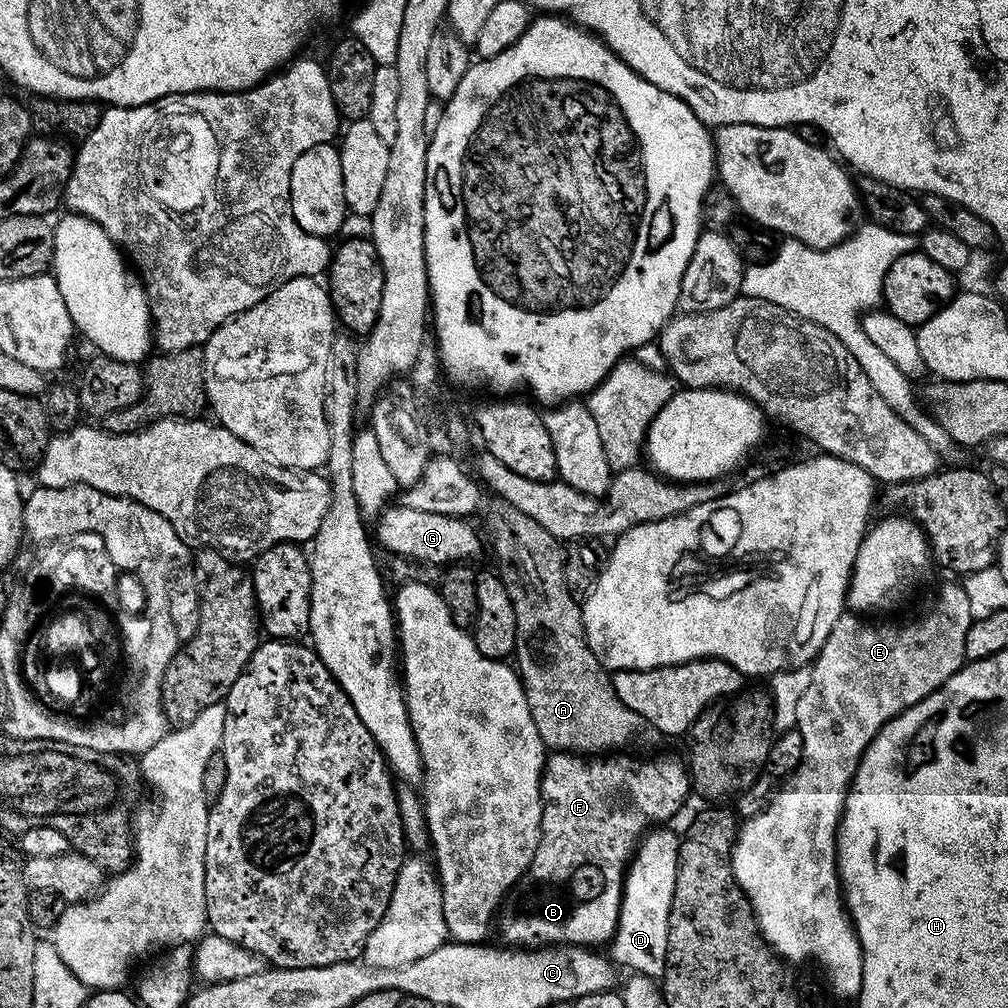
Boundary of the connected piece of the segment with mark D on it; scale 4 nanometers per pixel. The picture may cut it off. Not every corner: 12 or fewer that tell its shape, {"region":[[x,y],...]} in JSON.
{"region":[[654,828],[625,873],[611,961],[663,977],[680,839]]}

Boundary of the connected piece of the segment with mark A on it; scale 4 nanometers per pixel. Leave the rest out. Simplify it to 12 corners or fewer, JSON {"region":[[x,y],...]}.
{"region":[[496,502],[514,664],[545,749],[624,748],[620,701],[566,590],[564,544]]}

